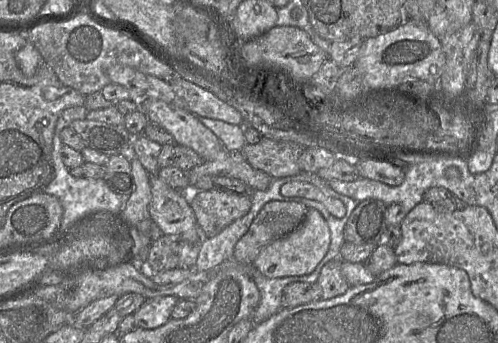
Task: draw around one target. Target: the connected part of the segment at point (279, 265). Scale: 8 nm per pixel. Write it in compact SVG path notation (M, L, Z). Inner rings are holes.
M308 208L303 222L288 235L263 248L252 266L267 278L307 275L313 272L324 258L329 246L330 230L327 222L317 210Z

